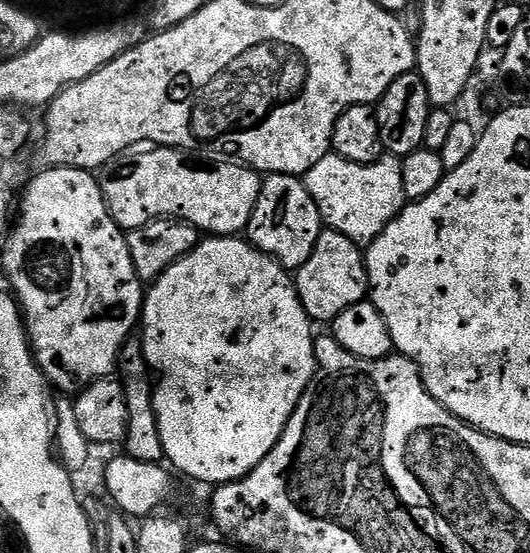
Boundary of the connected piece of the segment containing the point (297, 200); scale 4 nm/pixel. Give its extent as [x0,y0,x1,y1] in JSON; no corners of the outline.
[247,173,322,271]

